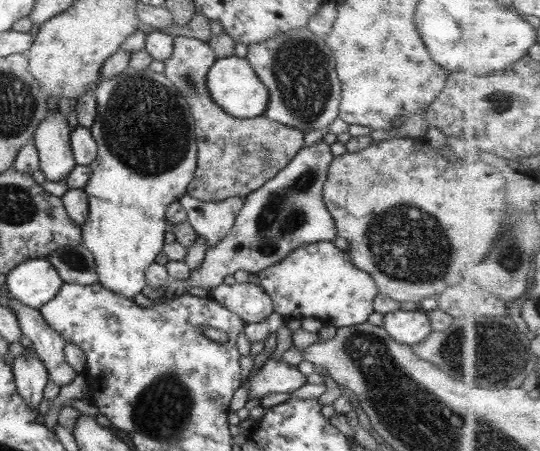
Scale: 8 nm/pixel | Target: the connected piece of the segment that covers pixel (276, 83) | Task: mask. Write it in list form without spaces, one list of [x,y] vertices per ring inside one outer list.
[[[307,27],[289,29],[271,38],[247,46],[246,58],[261,84],[267,89],[267,108],[263,116],[273,122],[295,128],[305,134],[310,130],[321,130],[338,117],[340,82],[335,72],[335,59],[324,39],[315,36]]]

